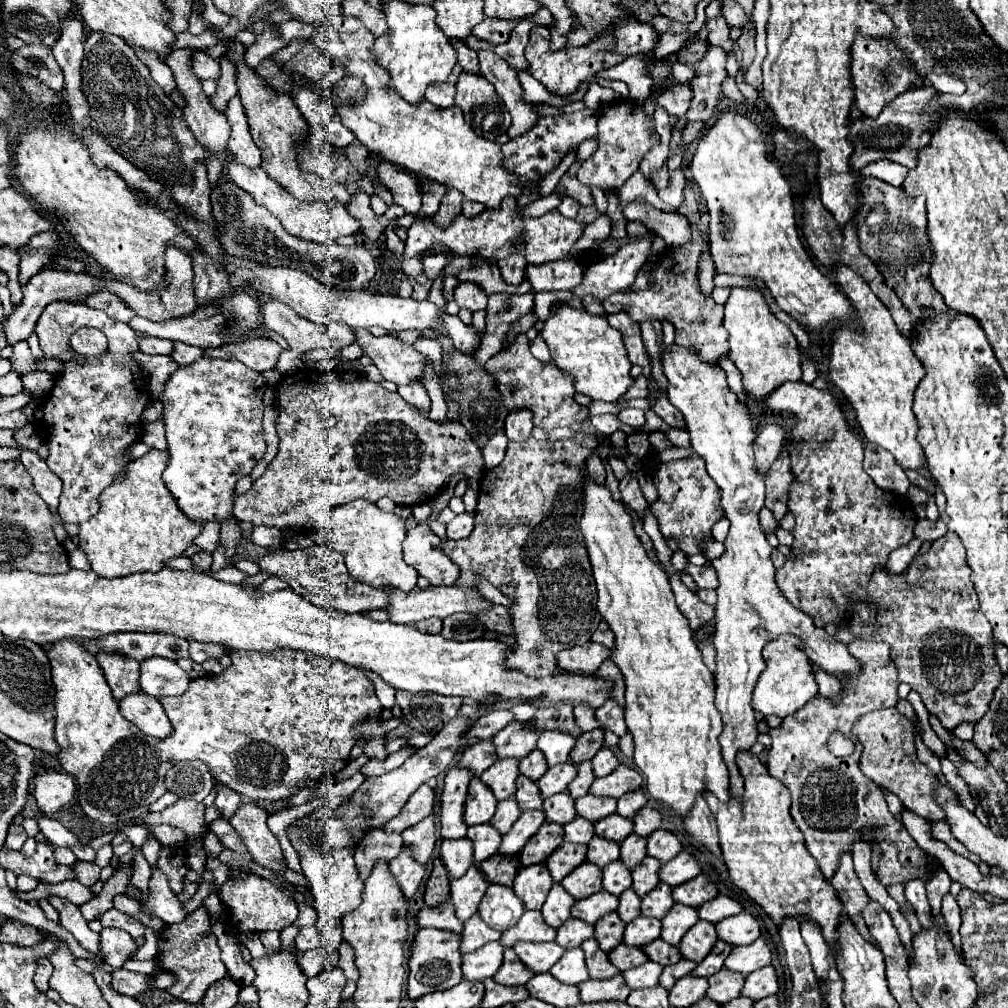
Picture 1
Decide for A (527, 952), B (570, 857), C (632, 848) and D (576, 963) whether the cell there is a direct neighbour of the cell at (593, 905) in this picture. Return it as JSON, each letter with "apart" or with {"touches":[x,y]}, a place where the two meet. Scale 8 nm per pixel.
{"A":"apart","B":"apart","C":"apart","D":"apart"}

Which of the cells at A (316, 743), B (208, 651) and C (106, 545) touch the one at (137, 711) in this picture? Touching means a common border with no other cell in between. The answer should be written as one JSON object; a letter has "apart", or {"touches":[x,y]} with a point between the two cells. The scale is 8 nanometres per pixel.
{"A":{"touches":[141,730]},"B":"apart","C":"apart"}

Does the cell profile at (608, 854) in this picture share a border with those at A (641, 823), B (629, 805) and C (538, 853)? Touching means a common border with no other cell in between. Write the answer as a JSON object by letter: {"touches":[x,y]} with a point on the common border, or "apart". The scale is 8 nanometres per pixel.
{"A":"apart","B":"apart","C":"apart"}

